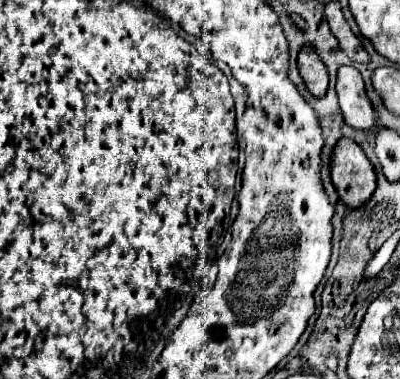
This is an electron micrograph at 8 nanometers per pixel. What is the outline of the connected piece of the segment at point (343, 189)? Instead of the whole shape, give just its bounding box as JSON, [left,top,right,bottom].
[329,137,375,209]

